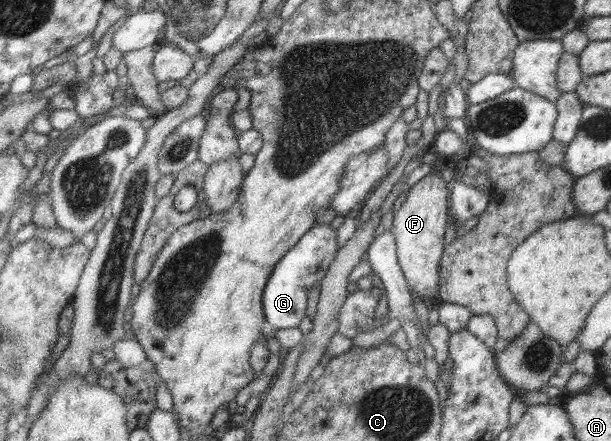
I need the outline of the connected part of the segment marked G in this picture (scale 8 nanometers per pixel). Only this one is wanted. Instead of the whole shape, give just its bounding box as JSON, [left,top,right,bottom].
[261,225,337,329]

